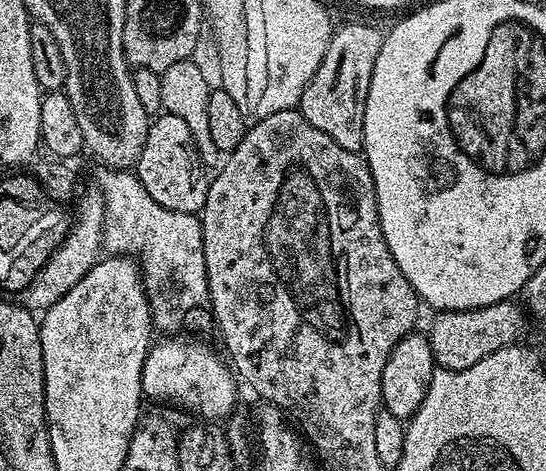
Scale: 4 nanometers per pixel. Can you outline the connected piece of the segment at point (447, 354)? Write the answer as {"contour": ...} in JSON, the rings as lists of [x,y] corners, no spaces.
{"contour":[[[516,301],[496,302],[474,310],[442,310],[436,315],[427,337],[433,353],[433,361],[443,370],[462,370],[479,364],[491,352],[504,346],[516,346],[522,341],[527,326],[527,314]]]}

